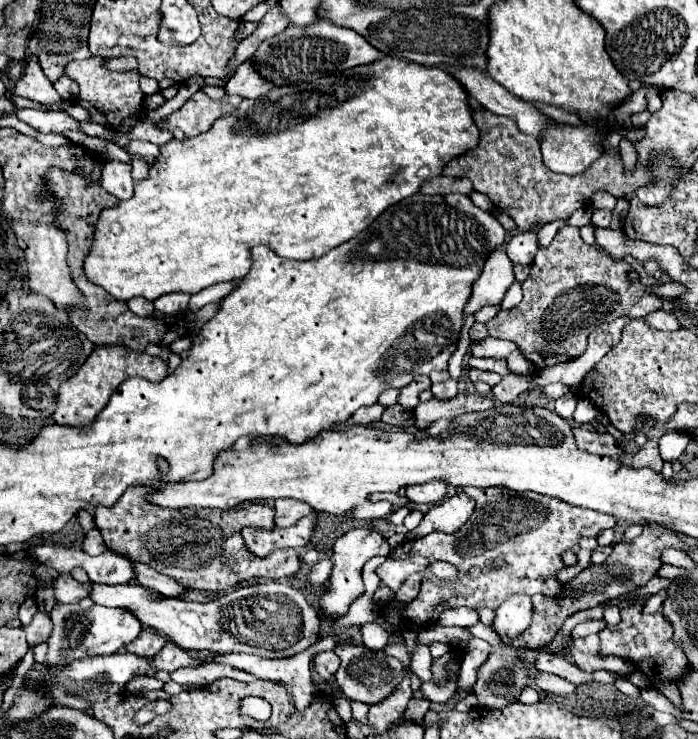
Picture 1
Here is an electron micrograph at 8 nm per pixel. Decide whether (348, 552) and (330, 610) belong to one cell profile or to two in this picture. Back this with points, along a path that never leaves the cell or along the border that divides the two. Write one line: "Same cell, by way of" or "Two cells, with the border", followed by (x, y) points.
Same cell, by way of (352, 585)

